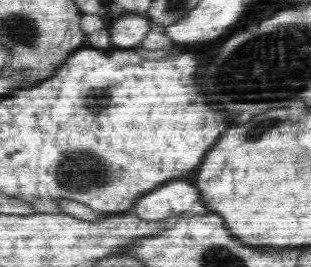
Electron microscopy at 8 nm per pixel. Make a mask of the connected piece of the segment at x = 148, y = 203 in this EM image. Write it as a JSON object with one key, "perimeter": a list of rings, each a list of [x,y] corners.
{"perimeter":[[[170,181],[158,189],[154,189],[152,193],[146,193],[136,205],[134,205],[134,213],[140,219],[148,219],[150,222],[159,221],[164,217],[174,217],[176,213],[184,213],[188,209],[192,209],[194,201],[198,201],[200,193],[198,193],[196,185],[190,181]]]}

